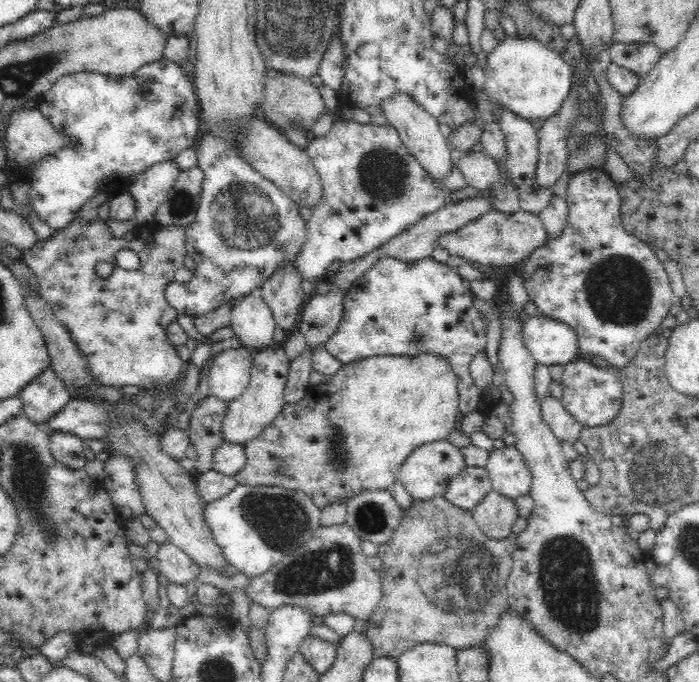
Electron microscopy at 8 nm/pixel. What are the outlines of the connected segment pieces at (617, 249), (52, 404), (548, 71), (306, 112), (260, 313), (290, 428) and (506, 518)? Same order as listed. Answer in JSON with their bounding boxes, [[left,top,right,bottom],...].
[[520,167,675,370],[17,368,71,426],[482,35,573,121],[259,69,328,132],[229,291,276,350],[233,353,459,509],[472,489,518,539]]

